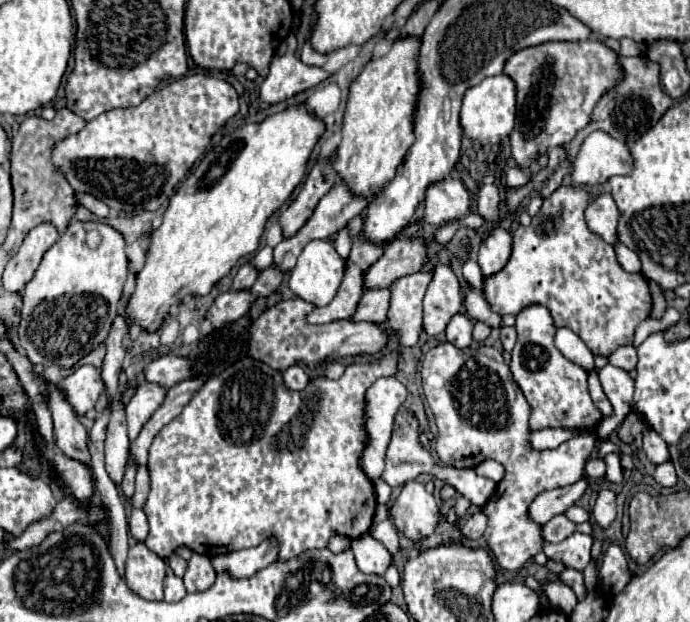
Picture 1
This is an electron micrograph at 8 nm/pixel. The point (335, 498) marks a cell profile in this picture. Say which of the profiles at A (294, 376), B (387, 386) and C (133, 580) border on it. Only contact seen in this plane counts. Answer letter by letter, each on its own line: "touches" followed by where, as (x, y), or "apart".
A: touches (290, 388)
B: touches (363, 425)
C: touches (153, 551)

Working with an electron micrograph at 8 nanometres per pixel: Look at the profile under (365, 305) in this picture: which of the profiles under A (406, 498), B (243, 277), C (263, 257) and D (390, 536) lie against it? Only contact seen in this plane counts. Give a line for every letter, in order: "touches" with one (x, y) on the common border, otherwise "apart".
A: apart
B: apart
C: apart
D: apart

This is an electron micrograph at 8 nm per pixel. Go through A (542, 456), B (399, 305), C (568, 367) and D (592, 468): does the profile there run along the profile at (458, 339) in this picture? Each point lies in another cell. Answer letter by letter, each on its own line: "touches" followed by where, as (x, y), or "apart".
A: touches (458, 347)
B: apart
C: apart
D: apart

